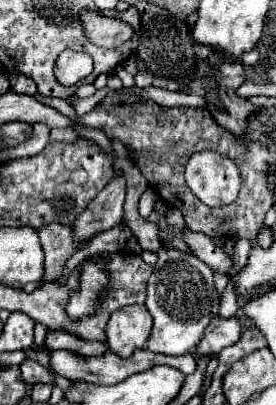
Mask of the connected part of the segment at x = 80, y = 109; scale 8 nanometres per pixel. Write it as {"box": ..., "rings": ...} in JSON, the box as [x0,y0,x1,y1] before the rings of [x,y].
{"box":[70,87,110,117],"rings":[[[105,87],[103,89],[97,90],[95,95],[91,97],[72,100],[70,103],[75,109],[77,116],[81,117],[94,109],[94,107],[96,107],[109,92],[110,90]]]}

